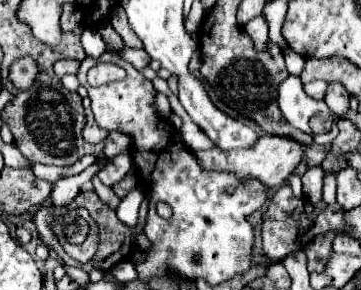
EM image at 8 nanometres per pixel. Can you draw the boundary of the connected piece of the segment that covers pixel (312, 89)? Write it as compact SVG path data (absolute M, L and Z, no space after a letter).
M313 81L307 84L304 84L304 91L306 91L307 95L310 97L323 100L328 84L324 81Z

